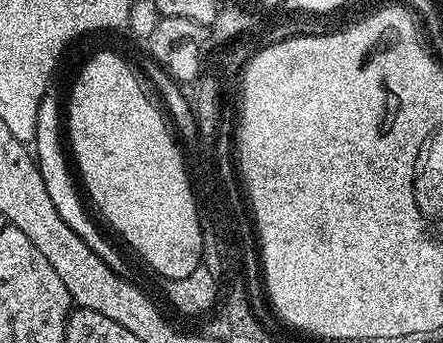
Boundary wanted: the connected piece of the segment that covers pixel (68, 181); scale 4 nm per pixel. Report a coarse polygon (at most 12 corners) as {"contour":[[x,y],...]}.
{"contour":[[46,88],[32,148],[55,209],[113,272],[127,264],[99,232],[60,136],[60,98]]}

